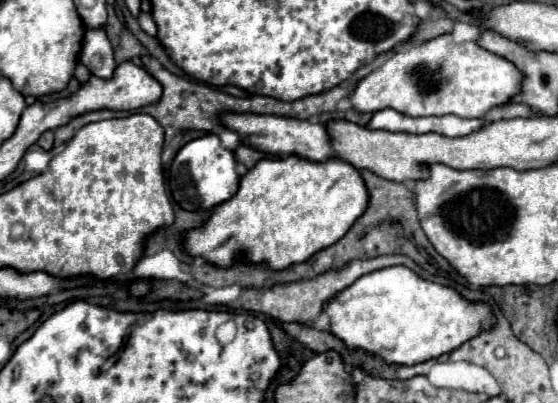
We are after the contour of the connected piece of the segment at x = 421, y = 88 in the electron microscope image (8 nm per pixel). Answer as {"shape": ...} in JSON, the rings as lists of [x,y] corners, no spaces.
{"shape":[[[442,34],[442,36],[426,40],[422,44],[406,46],[406,48],[398,50],[396,54],[388,56],[388,60],[384,60],[384,64],[380,64],[376,70],[372,70],[368,76],[364,76],[358,82],[350,100],[352,100],[356,112],[378,112],[384,108],[392,108],[392,110],[408,114],[408,116],[454,114],[460,118],[484,118],[484,114],[490,108],[504,106],[520,90],[520,80],[522,80],[522,74],[518,72],[518,68],[512,62],[504,60],[502,56],[496,56],[496,54],[480,48],[476,42],[454,44],[450,34]]]}

